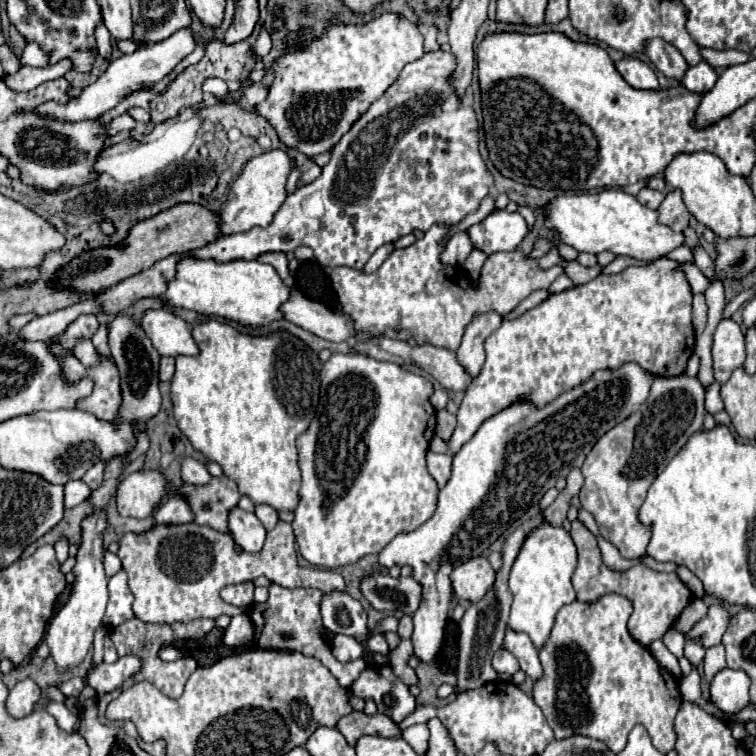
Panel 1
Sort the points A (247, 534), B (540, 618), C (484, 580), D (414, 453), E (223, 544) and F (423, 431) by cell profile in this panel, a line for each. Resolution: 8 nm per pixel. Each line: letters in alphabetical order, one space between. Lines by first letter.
A
B
C
D F
E

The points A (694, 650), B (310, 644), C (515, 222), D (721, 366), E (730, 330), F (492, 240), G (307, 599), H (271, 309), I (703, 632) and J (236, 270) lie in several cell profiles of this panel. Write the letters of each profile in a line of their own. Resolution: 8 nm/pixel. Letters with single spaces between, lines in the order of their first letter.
A
B G
C F
D E
H J
I

